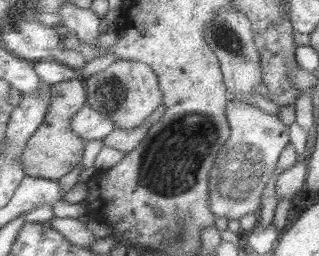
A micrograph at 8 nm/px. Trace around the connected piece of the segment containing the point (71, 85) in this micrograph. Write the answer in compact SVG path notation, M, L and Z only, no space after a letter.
M84 79L62 81L52 84L53 102L44 124L31 136L23 150L23 169L26 175L48 180L58 180L71 173L85 157L86 142L72 127L77 113L88 104L88 92Z

